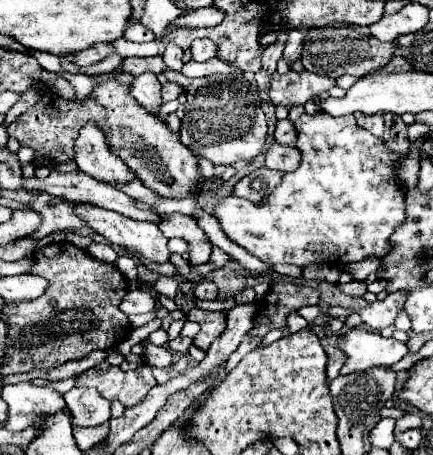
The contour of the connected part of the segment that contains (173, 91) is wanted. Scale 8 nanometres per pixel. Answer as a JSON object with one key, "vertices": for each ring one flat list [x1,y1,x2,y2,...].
{"vertices":[[166,83,166,85,162,87,162,99,164,99,164,101,178,99,182,93,184,93,184,87,178,85,178,83]]}

